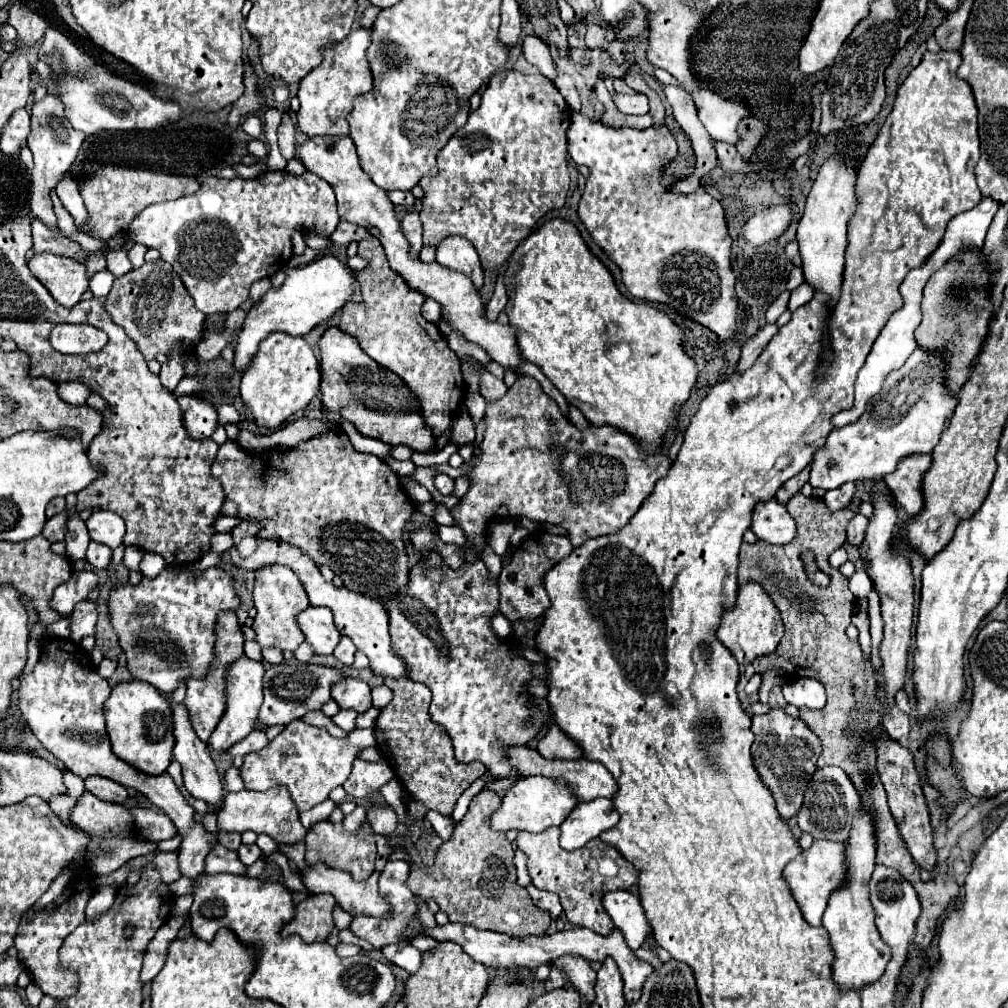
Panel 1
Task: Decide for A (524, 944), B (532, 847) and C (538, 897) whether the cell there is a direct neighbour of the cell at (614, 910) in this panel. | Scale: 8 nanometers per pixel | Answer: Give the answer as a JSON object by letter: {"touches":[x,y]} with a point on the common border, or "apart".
{"A":{"touches":[625,939]},"B":{"touches":[604,906]},"C":"apart"}

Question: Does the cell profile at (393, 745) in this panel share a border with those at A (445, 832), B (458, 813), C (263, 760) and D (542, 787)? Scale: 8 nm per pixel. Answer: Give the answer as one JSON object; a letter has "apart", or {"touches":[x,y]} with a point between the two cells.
{"A":{"touches":[441,814]},"B":{"touches":[462,793]},"C":{"touches":[374,737]},"D":"apart"}

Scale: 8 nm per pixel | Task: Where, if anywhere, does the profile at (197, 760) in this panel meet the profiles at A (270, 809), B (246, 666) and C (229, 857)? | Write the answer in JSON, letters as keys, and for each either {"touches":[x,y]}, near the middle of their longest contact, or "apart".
{"A":{"touches":[221,803]},"B":{"touches":[207,749]},"C":"apart"}

